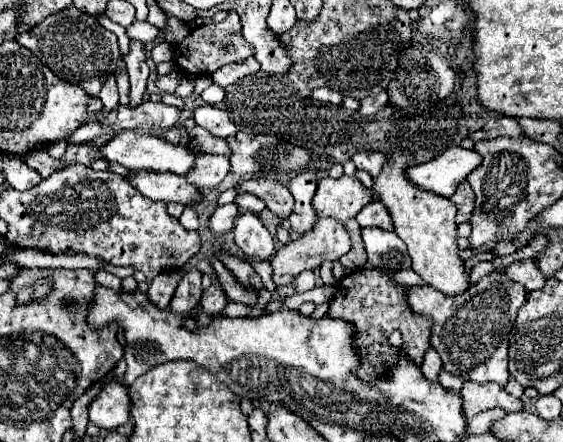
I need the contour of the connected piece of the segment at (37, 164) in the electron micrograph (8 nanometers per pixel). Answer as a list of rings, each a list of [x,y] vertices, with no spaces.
[[[34,150],[34,152],[30,152],[28,162],[30,162],[30,166],[32,166],[42,178],[52,176],[56,170],[62,170],[62,168],[66,166],[62,160],[56,160],[56,158],[48,156],[48,154],[42,152],[42,150]]]

